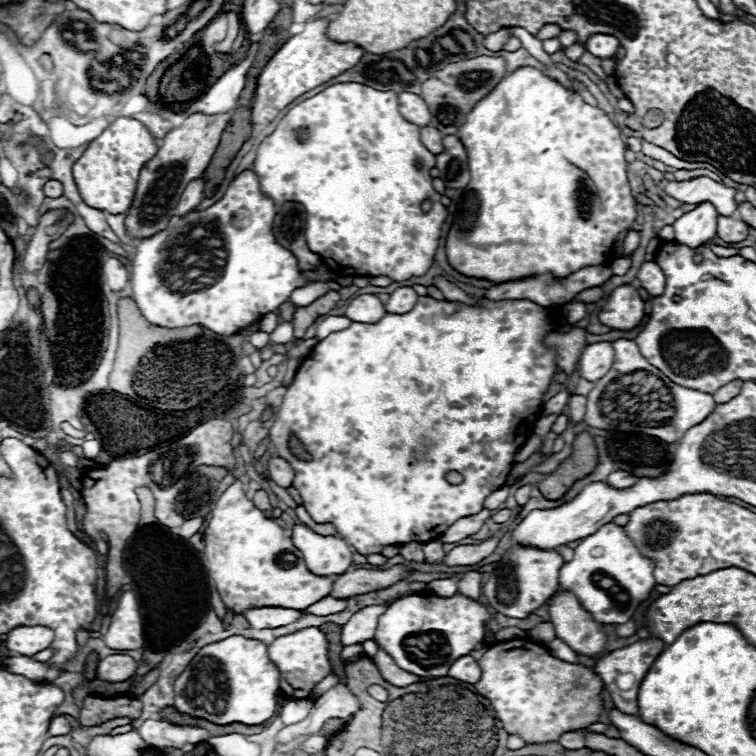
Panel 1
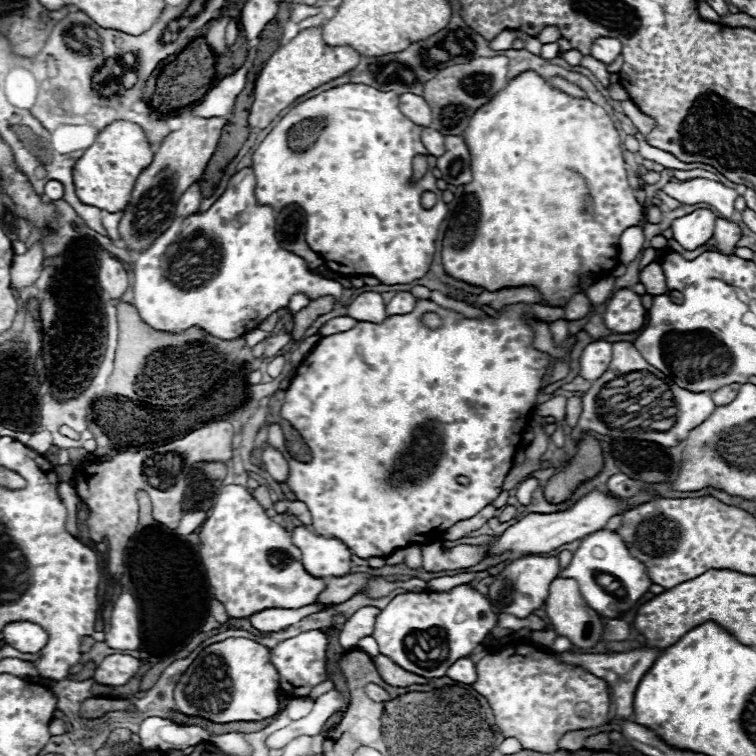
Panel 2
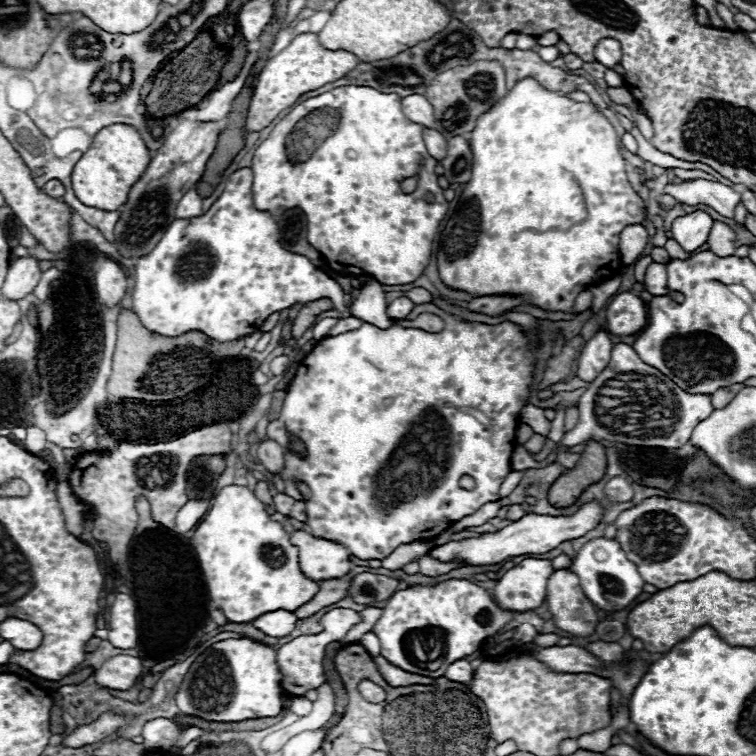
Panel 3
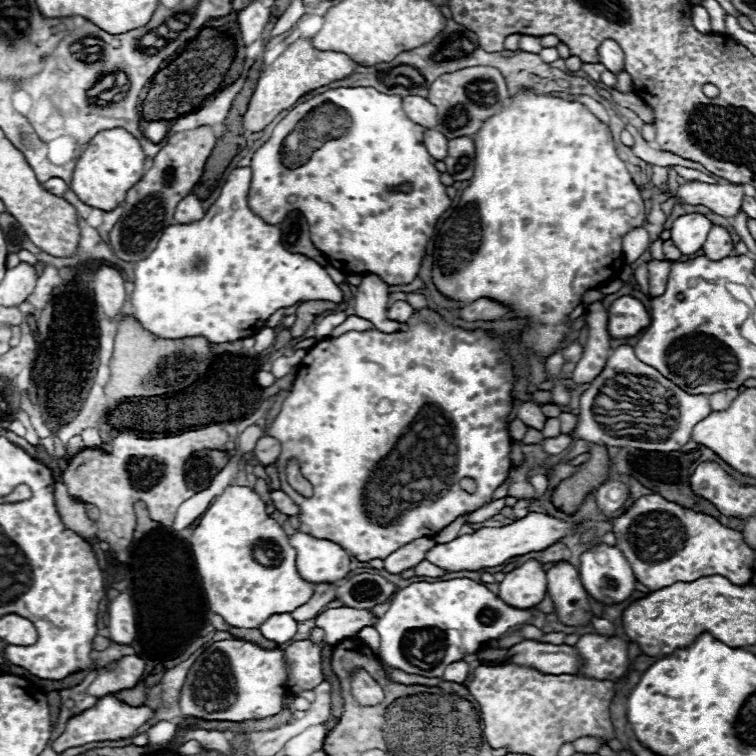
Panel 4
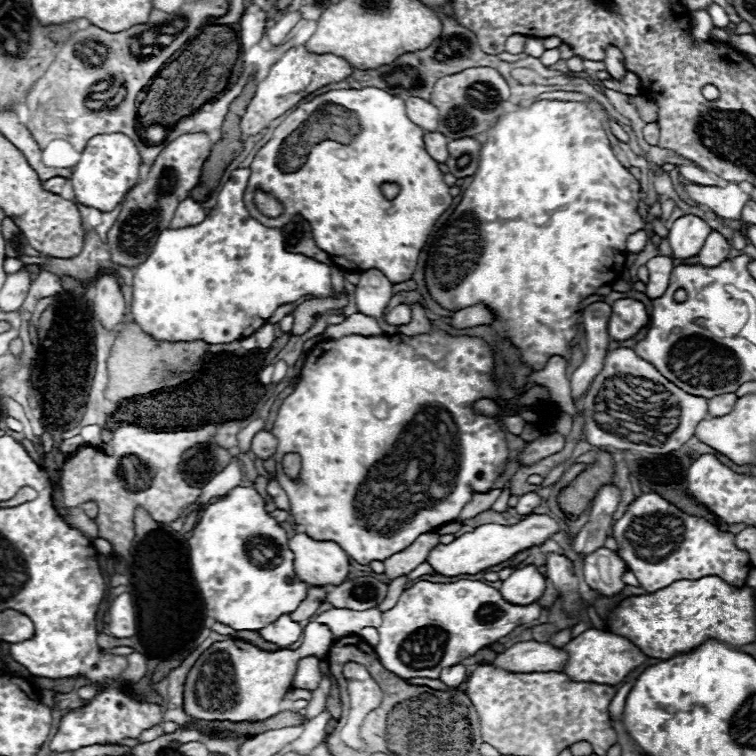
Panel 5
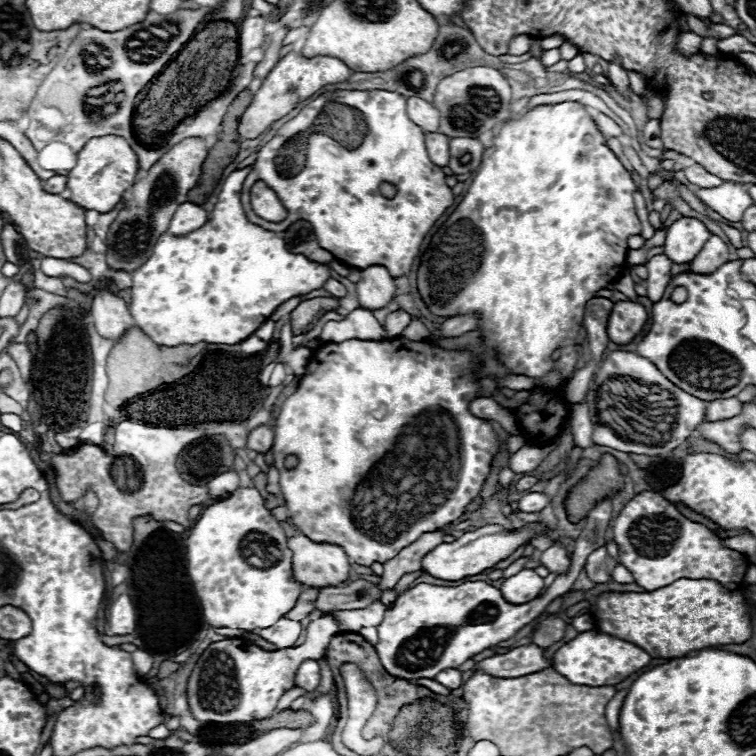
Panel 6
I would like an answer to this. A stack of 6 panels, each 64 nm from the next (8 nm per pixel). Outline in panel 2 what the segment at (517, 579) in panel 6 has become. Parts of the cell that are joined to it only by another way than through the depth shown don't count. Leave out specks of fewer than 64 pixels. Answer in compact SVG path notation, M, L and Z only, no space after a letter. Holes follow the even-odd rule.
M534 554L520 556L516 560L512 560L494 578L494 582L488 588L488 598L490 598L492 606L498 608L498 612L506 612L506 614L514 614L518 618L524 618L544 604L544 600L548 598L550 582L558 576L558 572L560 572L560 566L558 566L556 556L550 556L550 558L542 558L542 556L534 556Z

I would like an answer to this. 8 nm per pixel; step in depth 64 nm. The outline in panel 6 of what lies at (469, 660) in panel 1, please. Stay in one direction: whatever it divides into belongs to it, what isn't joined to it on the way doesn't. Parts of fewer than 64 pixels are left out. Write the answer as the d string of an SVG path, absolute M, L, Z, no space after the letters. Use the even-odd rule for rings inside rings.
M448 668L448 670L442 670L438 676L434 676L434 680L450 690L456 690L462 686L462 674L454 668Z

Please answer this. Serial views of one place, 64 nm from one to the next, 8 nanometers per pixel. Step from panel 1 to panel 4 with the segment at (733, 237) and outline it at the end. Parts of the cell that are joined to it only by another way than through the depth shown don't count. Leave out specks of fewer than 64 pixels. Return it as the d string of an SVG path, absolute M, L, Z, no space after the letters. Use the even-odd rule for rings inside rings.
M712 226L708 238L702 246L702 254L710 260L722 260L734 252L734 242L722 226Z

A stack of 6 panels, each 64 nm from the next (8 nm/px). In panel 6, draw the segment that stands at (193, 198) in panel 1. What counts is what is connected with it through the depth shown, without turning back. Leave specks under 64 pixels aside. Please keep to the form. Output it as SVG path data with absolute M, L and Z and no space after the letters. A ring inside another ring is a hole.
M184 202L176 208L172 220L170 220L170 228L168 232L174 236L186 236L186 232L194 232L198 228L202 228L202 224L206 224L208 220L208 212L192 202Z

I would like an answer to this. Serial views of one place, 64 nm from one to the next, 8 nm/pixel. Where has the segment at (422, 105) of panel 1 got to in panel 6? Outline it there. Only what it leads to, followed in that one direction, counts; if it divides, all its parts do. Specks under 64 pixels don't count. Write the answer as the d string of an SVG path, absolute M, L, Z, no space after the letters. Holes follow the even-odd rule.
M408 98L408 116L418 124L424 132L436 132L440 122L440 112L432 102L426 102L422 98Z

